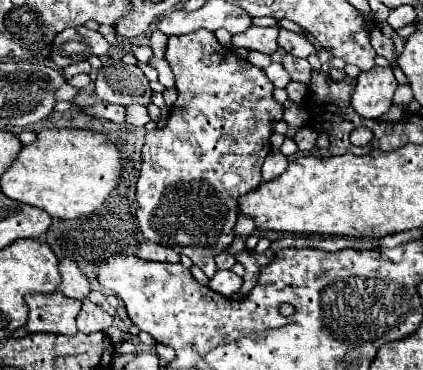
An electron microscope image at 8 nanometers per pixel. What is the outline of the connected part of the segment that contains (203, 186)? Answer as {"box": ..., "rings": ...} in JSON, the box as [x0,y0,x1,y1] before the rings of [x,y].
{"box":[136,30,284,278],"rings":[[[198,30],[194,34],[184,34],[184,36],[170,36],[168,38],[168,46],[166,46],[166,60],[174,72],[174,78],[176,78],[176,90],[178,90],[178,100],[174,102],[174,106],[170,108],[170,116],[168,116],[168,122],[162,130],[157,132],[147,132],[146,142],[144,142],[144,148],[142,148],[142,170],[140,170],[140,176],[138,176],[138,184],[136,184],[136,202],[138,202],[138,212],[136,212],[136,218],[138,218],[138,224],[140,224],[140,230],[144,234],[146,240],[152,240],[160,246],[168,246],[172,250],[176,250],[178,254],[186,254],[200,270],[204,270],[204,274],[208,278],[212,278],[218,270],[216,262],[214,262],[214,256],[220,254],[220,248],[226,248],[232,240],[234,240],[234,224],[236,224],[236,218],[238,218],[238,196],[242,194],[248,194],[250,190],[254,190],[260,182],[262,182],[262,162],[264,158],[268,156],[270,152],[270,136],[272,136],[272,126],[276,122],[282,120],[282,114],[284,114],[284,106],[280,102],[274,100],[272,92],[274,92],[274,84],[266,78],[266,74],[248,64],[246,60],[242,60],[232,48],[226,48],[218,42],[218,38],[214,36],[214,32],[208,32],[208,30]]]}

